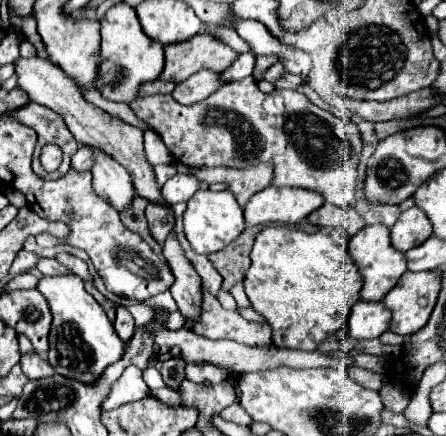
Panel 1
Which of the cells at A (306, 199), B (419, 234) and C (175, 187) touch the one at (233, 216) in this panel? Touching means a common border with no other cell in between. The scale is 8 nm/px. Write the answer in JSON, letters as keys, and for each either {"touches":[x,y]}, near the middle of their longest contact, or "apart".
{"A":{"touches":[243,216]},"B":"apart","C":{"touches":[191,196]}}

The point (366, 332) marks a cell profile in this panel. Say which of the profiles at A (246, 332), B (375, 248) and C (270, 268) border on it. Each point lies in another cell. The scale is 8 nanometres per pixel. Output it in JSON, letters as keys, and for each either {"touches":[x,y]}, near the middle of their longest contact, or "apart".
{"A":"apart","B":{"touches":[371,301]},"C":{"touches":[353,306]}}

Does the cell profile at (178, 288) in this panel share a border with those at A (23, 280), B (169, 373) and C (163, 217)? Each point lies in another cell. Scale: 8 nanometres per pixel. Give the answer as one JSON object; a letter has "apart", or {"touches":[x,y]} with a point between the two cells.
{"A":"apart","B":"apart","C":{"touches":[166,237]}}

